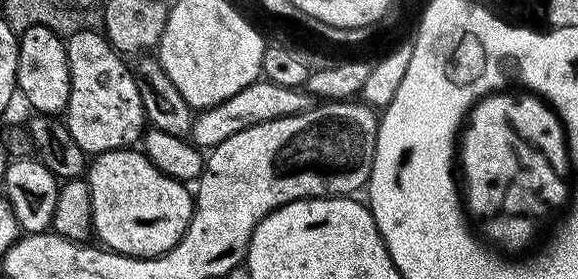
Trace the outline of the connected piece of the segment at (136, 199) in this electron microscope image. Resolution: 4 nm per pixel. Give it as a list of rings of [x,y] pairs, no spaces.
[[[124,148],[96,154],[90,159],[85,177],[91,189],[91,229],[94,237],[99,237],[98,241],[116,254],[128,254],[130,258],[156,258],[158,254],[169,252],[185,236],[195,215],[192,191],[187,191],[190,189],[184,183],[162,174],[142,149]]]

